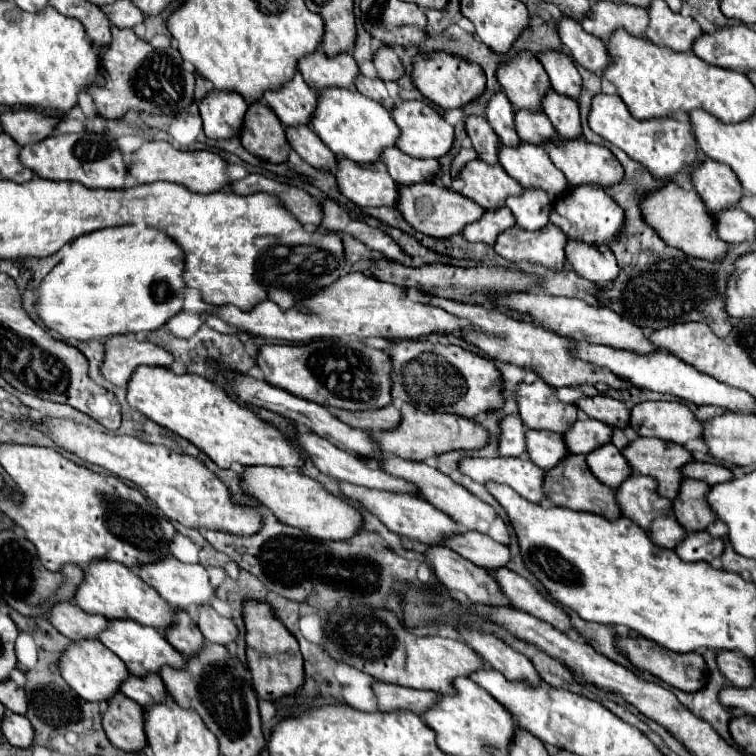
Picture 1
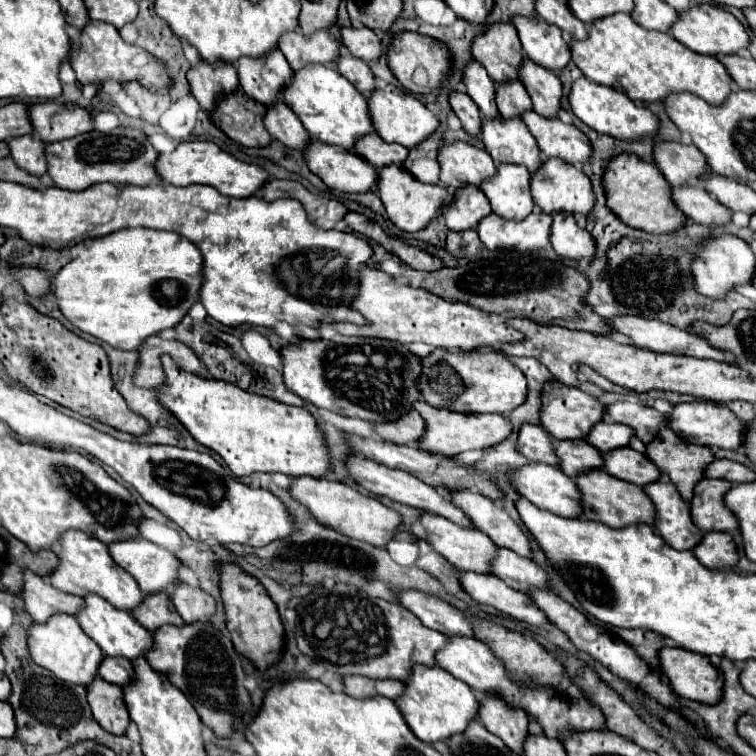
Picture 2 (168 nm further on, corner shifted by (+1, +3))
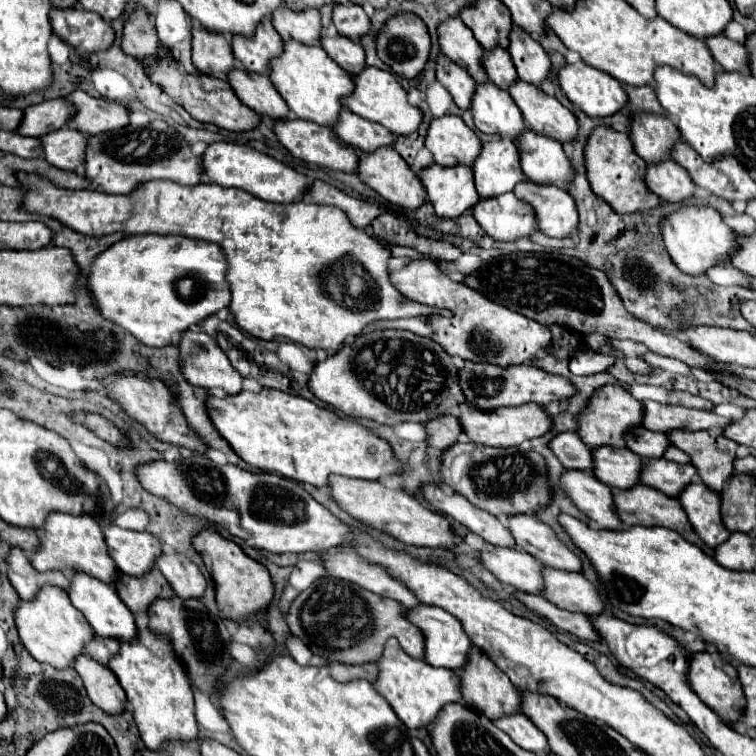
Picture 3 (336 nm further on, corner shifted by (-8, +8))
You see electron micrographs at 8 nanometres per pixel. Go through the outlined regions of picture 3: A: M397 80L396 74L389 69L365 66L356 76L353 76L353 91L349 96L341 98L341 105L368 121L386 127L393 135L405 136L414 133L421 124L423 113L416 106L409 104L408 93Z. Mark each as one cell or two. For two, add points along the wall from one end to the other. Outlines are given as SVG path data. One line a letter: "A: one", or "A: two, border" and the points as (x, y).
A: one

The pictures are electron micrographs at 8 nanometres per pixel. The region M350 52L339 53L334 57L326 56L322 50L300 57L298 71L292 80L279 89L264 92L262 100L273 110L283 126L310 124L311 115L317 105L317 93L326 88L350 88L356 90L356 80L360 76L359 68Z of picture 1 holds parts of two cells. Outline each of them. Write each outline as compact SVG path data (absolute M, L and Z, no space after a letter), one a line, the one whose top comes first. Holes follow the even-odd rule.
M322 50L300 57L298 70L305 83L318 91L326 88L350 88L356 90L359 68L350 52L326 56Z
M298 70L296 76L279 89L264 92L262 100L273 110L283 126L310 124L319 91L309 87Z

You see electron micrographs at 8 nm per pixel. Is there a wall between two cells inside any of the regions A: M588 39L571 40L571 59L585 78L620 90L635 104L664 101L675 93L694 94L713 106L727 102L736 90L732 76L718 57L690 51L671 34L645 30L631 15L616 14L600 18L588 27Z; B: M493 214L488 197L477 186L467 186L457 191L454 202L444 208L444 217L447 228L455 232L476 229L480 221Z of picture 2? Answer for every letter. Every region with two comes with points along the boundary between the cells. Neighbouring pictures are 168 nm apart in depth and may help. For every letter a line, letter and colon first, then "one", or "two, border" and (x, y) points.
A: one
B: one

